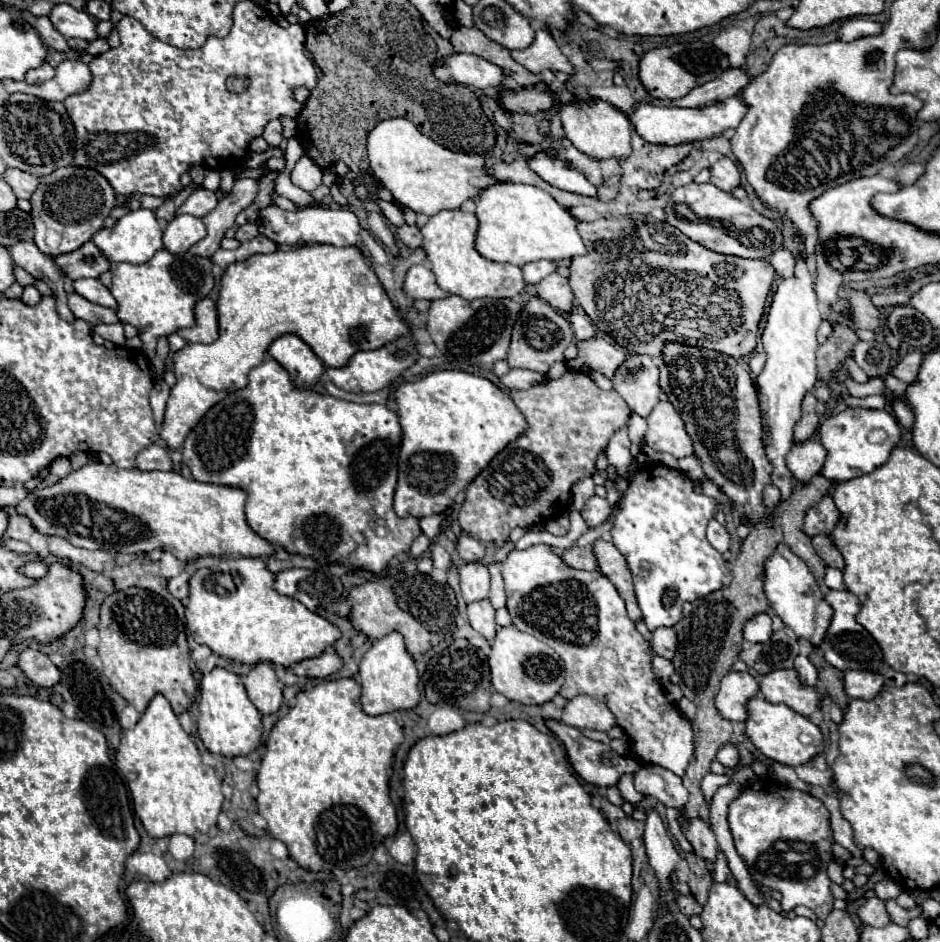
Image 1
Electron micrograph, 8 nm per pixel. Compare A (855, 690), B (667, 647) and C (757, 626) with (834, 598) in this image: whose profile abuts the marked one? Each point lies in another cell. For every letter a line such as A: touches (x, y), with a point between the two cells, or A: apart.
A: touches (863, 669)
B: apart
C: apart

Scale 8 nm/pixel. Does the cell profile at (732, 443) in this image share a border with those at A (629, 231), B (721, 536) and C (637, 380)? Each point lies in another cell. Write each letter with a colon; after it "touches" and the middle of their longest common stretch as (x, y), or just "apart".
A: touches (697, 346)
B: apart
C: touches (658, 376)

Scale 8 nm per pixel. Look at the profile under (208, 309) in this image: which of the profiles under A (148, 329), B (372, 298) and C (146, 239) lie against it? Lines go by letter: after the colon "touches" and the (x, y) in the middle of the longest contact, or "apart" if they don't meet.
A: touches (194, 313)
B: touches (217, 327)
C: apart

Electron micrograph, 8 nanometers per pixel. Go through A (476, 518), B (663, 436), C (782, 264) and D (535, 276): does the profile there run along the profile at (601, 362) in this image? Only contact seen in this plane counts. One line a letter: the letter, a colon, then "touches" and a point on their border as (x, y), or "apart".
A: touches (574, 370)
B: apart
C: apart
D: apart

